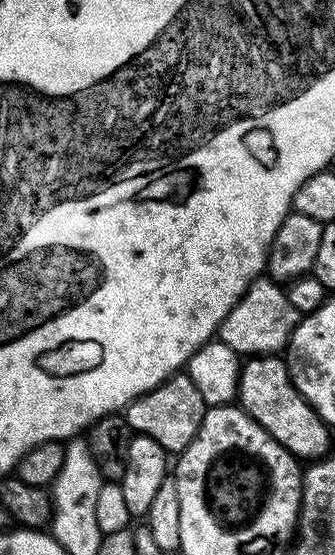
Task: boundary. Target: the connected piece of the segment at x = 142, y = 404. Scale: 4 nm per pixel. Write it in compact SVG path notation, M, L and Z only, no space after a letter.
M184 371L169 377L149 393L143 393L126 407L128 425L136 429L132 431L141 437L154 439L154 443L162 443L162 447L170 455L182 454L186 447L190 447L194 435L198 435L198 427L202 427L205 412L206 404L201 392Z

